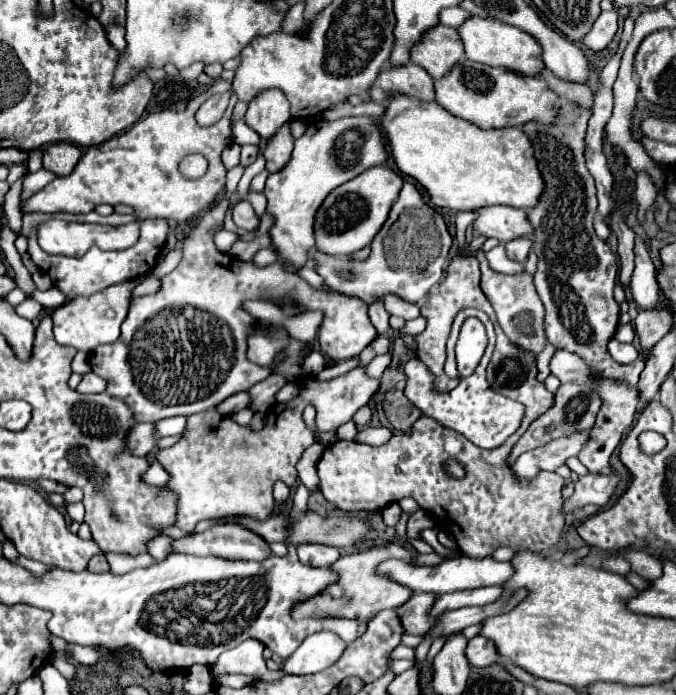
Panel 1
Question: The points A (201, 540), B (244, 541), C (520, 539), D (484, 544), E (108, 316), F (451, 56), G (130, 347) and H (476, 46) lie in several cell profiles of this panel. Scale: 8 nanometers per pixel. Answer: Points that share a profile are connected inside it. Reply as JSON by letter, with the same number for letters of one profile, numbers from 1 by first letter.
{"A":1,"B":1,"C":2,"D":2,"E":3,"F":4,"G":5,"H":6}

